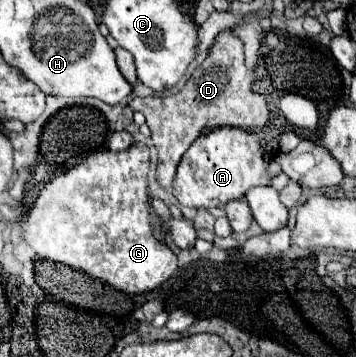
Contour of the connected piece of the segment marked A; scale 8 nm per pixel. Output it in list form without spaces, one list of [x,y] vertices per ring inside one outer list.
[[[220,126],[200,134],[200,138],[192,142],[192,146],[184,152],[172,188],[182,206],[214,208],[226,206],[230,200],[246,196],[246,192],[254,186],[270,186],[272,178],[280,172],[282,168],[278,166],[278,162],[264,160],[262,146],[256,134],[242,128]]]

